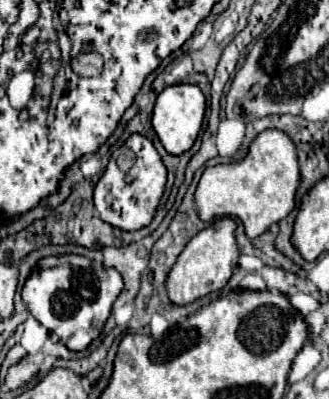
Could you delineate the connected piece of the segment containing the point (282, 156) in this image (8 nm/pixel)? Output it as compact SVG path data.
M267 129L251 143L249 153L235 163L207 167L197 191L195 205L203 221L215 217L239 217L245 225L247 237L255 239L273 223L279 223L295 209L295 193L301 185L301 171L297 161L297 147L287 133Z

